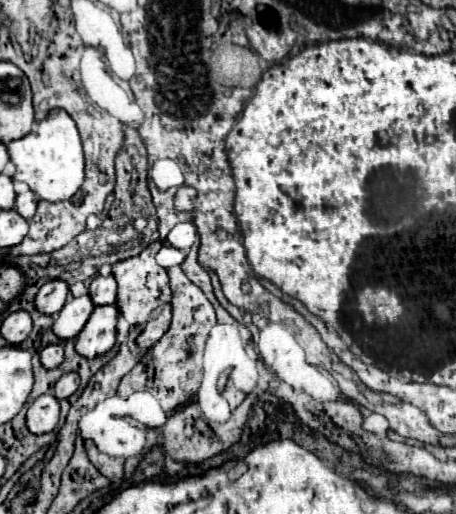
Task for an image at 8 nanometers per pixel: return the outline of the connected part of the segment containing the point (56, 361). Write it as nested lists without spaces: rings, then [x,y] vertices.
[[[50,344],[40,352],[40,362],[46,370],[52,370],[56,366],[60,366],[64,360],[64,350],[60,344]]]

